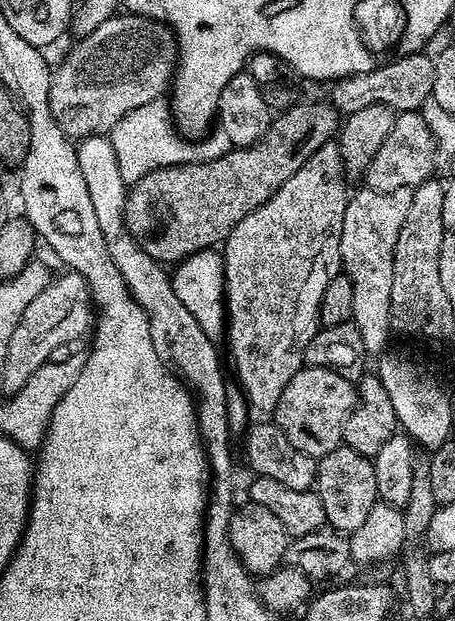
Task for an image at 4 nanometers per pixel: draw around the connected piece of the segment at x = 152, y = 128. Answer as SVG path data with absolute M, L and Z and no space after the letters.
M162 96L139 106L125 114L116 126L111 128L109 139L116 151L121 174L134 182L153 170L168 168L169 165L199 164L201 161L213 161L232 151L233 144L224 128L214 127L211 134L200 138L184 136L174 123L171 114L170 99Z

